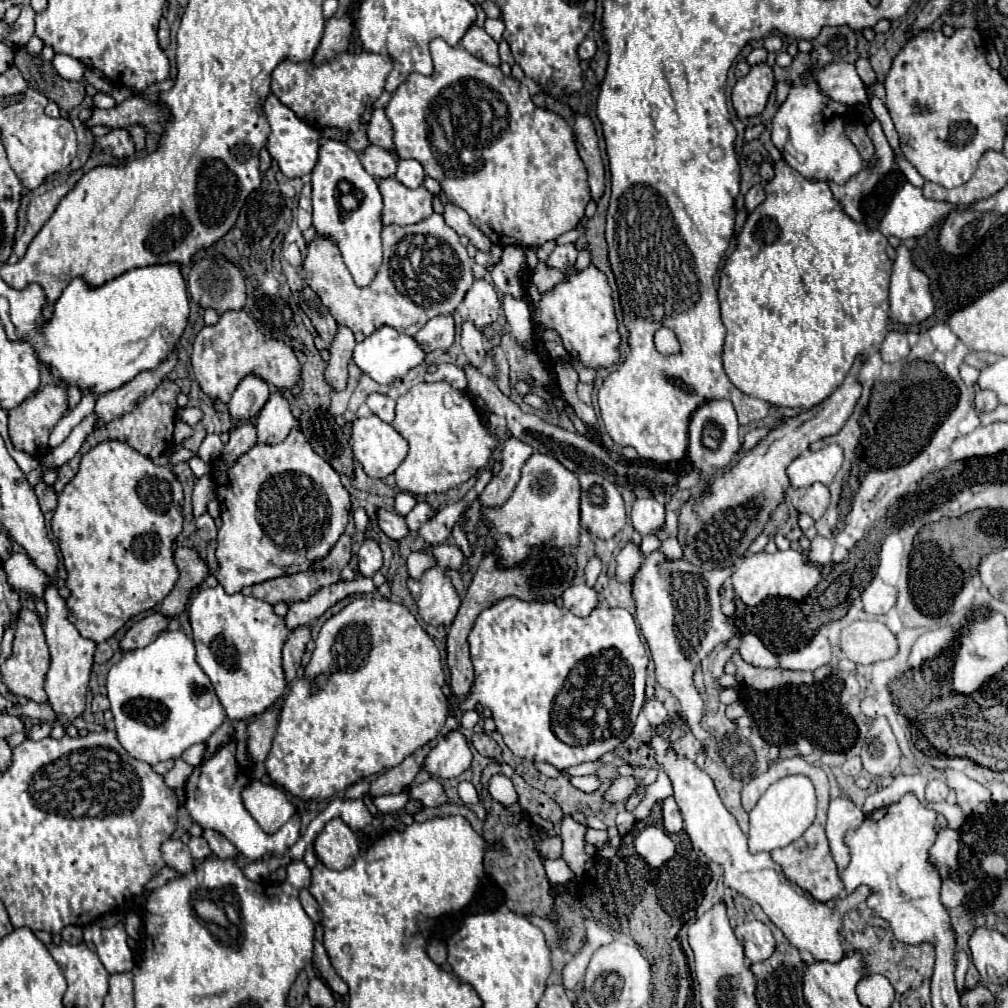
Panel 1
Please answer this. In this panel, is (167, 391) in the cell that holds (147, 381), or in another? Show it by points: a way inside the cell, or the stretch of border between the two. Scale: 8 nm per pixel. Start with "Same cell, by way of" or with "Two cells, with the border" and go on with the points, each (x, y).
Two cells, with the border (97, 427), (109, 424), (132, 412), (165, 379)

